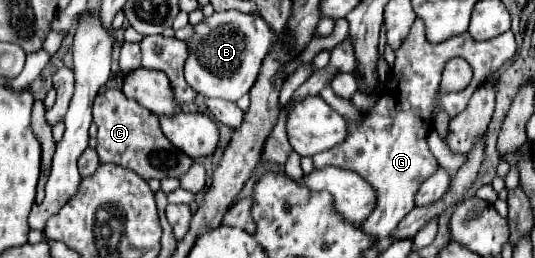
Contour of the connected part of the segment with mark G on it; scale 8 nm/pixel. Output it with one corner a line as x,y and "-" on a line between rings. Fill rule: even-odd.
416,17
408,37
396,49
396,61
378,103
366,111
360,121
348,121
348,135
338,147
312,157
314,169
322,169
326,165
350,169
374,185
378,191
378,205
374,215
370,215
370,219
360,227
366,227
366,231
370,231
370,235
378,235
378,239
386,239
398,221
412,211
414,195
420,183
438,171
438,161
430,153
426,141
428,133
432,131
436,113
444,111
450,119
462,113
476,87
494,75
510,57
514,57
514,53
516,41
512,31
506,31
488,41
474,41
466,31
434,45
426,39
424,21
-
452,57
466,59
474,71
474,77
470,85
460,93
440,93
442,69

